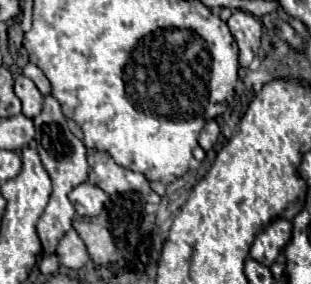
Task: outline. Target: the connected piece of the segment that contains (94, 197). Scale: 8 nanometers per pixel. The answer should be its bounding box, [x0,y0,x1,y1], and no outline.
[68,184,108,216]

